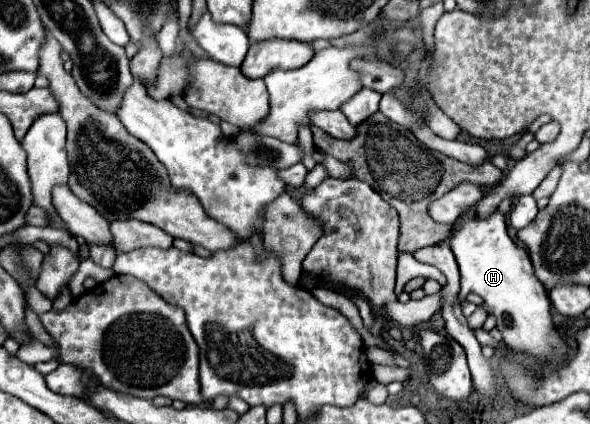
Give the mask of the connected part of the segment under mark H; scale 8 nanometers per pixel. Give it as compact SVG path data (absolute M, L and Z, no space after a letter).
M467 208L455 226L451 236L451 250L457 258L461 270L461 292L463 302L467 294L479 294L489 312L497 318L497 328L503 334L503 342L509 348L529 352L537 358L549 362L559 362L567 350L567 344L555 332L549 314L549 296L543 284L539 284L529 254L519 248L507 234L505 214L501 210L491 212L491 216L479 216L473 208Z

